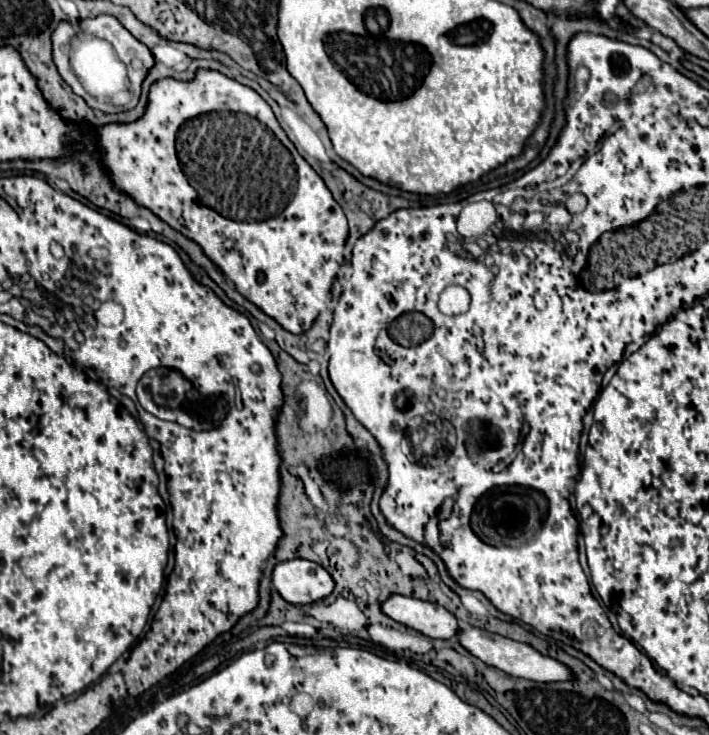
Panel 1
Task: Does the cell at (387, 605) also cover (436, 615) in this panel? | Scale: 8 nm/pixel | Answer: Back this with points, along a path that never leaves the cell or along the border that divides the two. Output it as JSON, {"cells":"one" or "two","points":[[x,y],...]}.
{"cells":"one","points":[[412,617]]}

